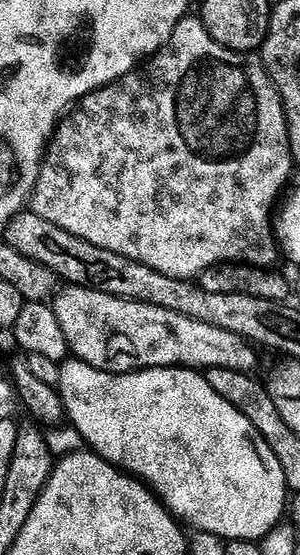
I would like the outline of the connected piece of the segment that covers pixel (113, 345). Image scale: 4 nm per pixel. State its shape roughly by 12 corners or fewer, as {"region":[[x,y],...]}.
{"region":[[68,285],[69,352],[99,371],[255,372],[247,339]]}

